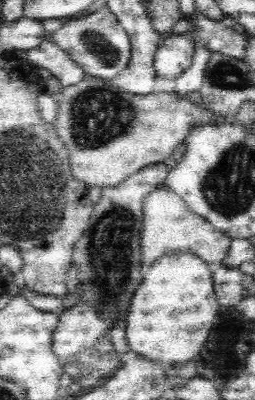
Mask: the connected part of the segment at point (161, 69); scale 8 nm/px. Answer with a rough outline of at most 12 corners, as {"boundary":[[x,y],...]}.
{"boundary":[[186,33],[165,35],[153,61],[157,77],[188,69],[195,43]]}

